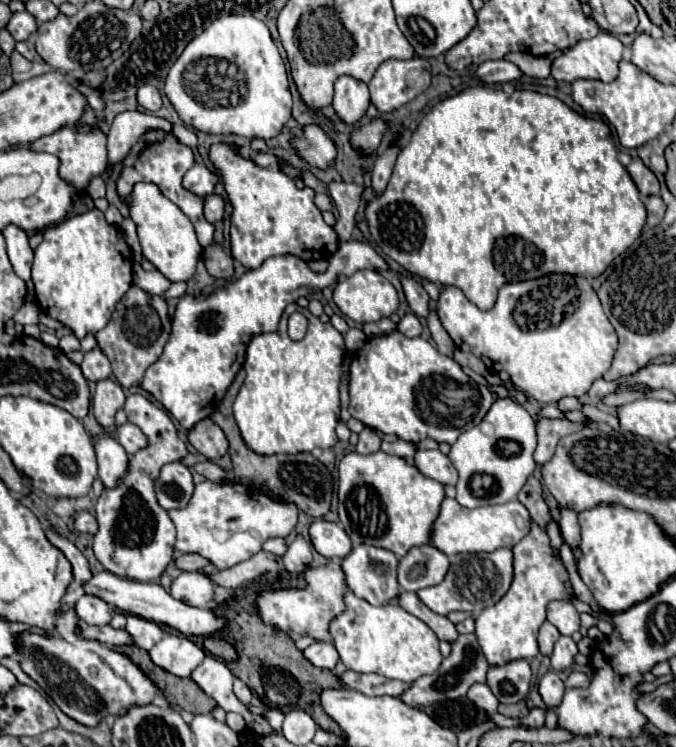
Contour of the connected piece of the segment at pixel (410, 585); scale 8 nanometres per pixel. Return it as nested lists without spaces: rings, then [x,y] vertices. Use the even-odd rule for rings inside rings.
[[[434,545],[412,547],[408,555],[400,559],[398,583],[404,591],[418,591],[444,581],[448,573],[448,557]]]

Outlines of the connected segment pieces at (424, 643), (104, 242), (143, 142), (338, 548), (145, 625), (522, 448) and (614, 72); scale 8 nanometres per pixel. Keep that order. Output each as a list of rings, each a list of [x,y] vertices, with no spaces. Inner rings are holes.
[[[348,593],[346,611],[332,621],[330,631],[342,663],[356,673],[376,673],[388,679],[412,683],[422,675],[432,675],[440,667],[442,653],[438,649],[436,633],[424,621],[404,611],[398,603],[374,607],[354,593]]]
[[[92,209],[82,215],[68,217],[66,221],[46,229],[44,241],[34,251],[32,281],[36,287],[36,299],[42,311],[52,319],[70,327],[78,339],[82,339],[86,333],[100,331],[102,327],[106,327],[108,319],[112,317],[116,303],[124,297],[124,293],[132,285],[132,255],[122,229],[110,225],[104,219],[104,213],[100,209]]]
[[[150,129],[138,139],[138,143],[122,159],[122,171],[116,181],[116,191],[118,191],[120,199],[126,205],[130,205],[132,189],[136,183],[154,183],[164,197],[168,197],[172,203],[176,203],[184,211],[184,215],[192,221],[192,225],[196,229],[200,245],[208,247],[214,239],[214,223],[210,223],[204,217],[204,197],[198,197],[196,193],[184,189],[184,185],[182,185],[182,179],[192,165],[194,165],[194,151],[188,145],[180,143],[172,133],[166,133],[160,129]]]
[[[324,519],[310,525],[310,539],[314,549],[328,559],[344,559],[352,551],[352,541],[348,533],[340,525]]]
[[[128,615],[126,631],[132,637],[132,643],[136,647],[144,649],[144,651],[152,649],[164,637],[164,631],[160,629],[158,623],[142,619],[142,617],[136,617],[136,615]]]
[[[496,399],[494,405],[490,407],[490,411],[486,413],[486,417],[482,419],[480,425],[476,425],[474,429],[462,433],[458,437],[458,441],[452,445],[448,457],[452,461],[452,465],[456,467],[460,479],[456,483],[456,501],[462,505],[462,507],[468,507],[468,509],[476,509],[476,507],[482,507],[482,505],[498,505],[498,503],[506,503],[506,501],[512,501],[518,497],[520,489],[524,487],[526,479],[534,473],[536,469],[536,461],[532,457],[536,449],[536,421],[532,419],[532,415],[520,405],[516,403],[514,399]],[[502,441],[514,441],[514,449],[504,449],[500,443]]]
[[[600,31],[588,41],[580,41],[570,51],[552,61],[552,77],[556,81],[598,79],[610,83],[618,77],[618,63],[622,61],[624,45],[612,33]]]

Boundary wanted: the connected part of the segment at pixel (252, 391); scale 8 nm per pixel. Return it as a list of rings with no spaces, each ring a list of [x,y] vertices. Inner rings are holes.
[[[296,303],[286,307],[278,331],[254,335],[246,349],[246,361],[244,361],[246,379],[234,401],[234,419],[242,433],[244,443],[258,455],[278,455],[278,453],[296,455],[296,453],[310,453],[314,447],[322,447],[322,449],[334,447],[338,443],[334,429],[340,419],[338,387],[340,387],[340,365],[344,353],[346,353],[344,339],[332,327],[332,323],[322,323],[308,309],[302,309]],[[294,311],[300,311],[308,319],[308,333],[298,343],[292,341],[286,333],[288,317]]]

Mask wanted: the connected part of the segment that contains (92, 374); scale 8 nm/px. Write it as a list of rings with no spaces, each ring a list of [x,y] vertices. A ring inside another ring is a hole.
[[[94,347],[92,351],[84,353],[84,361],[82,361],[82,373],[86,379],[90,381],[100,381],[100,379],[108,379],[112,369],[110,369],[110,361],[108,357],[102,353],[100,347]]]

